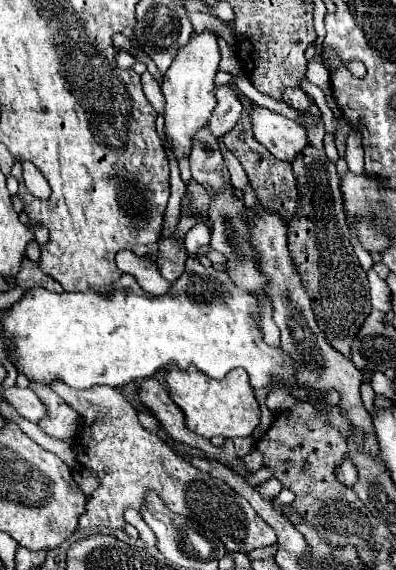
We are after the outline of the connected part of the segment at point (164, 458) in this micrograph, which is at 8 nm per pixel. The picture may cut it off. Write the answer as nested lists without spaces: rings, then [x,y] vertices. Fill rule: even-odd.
[[[62,381],[50,385],[50,389],[80,415],[82,429],[78,441],[73,441],[77,460],[84,471],[94,473],[100,481],[86,503],[86,513],[80,517],[78,529],[82,533],[96,527],[124,529],[124,511],[132,507],[140,513],[146,493],[154,491],[174,513],[190,519],[204,517],[204,527],[216,529],[220,535],[224,533],[230,553],[250,553],[252,549],[276,543],[276,533],[254,513],[248,501],[244,501],[222,479],[214,479],[196,469],[188,459],[178,455],[156,435],[150,435],[140,425],[134,407],[122,399],[118,389],[96,385],[94,389],[78,391],[62,385]]]

